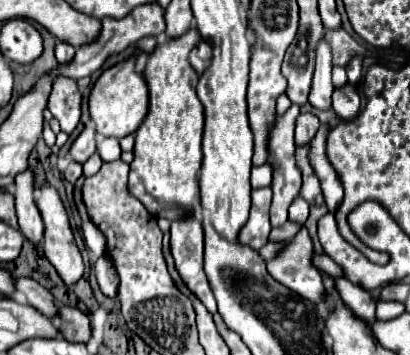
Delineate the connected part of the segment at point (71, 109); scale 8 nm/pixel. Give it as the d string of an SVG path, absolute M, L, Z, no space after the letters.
M56 76L52 80L52 90L48 96L48 110L54 118L58 118L60 128L70 134L80 120L80 92L76 88L76 80L66 76Z

